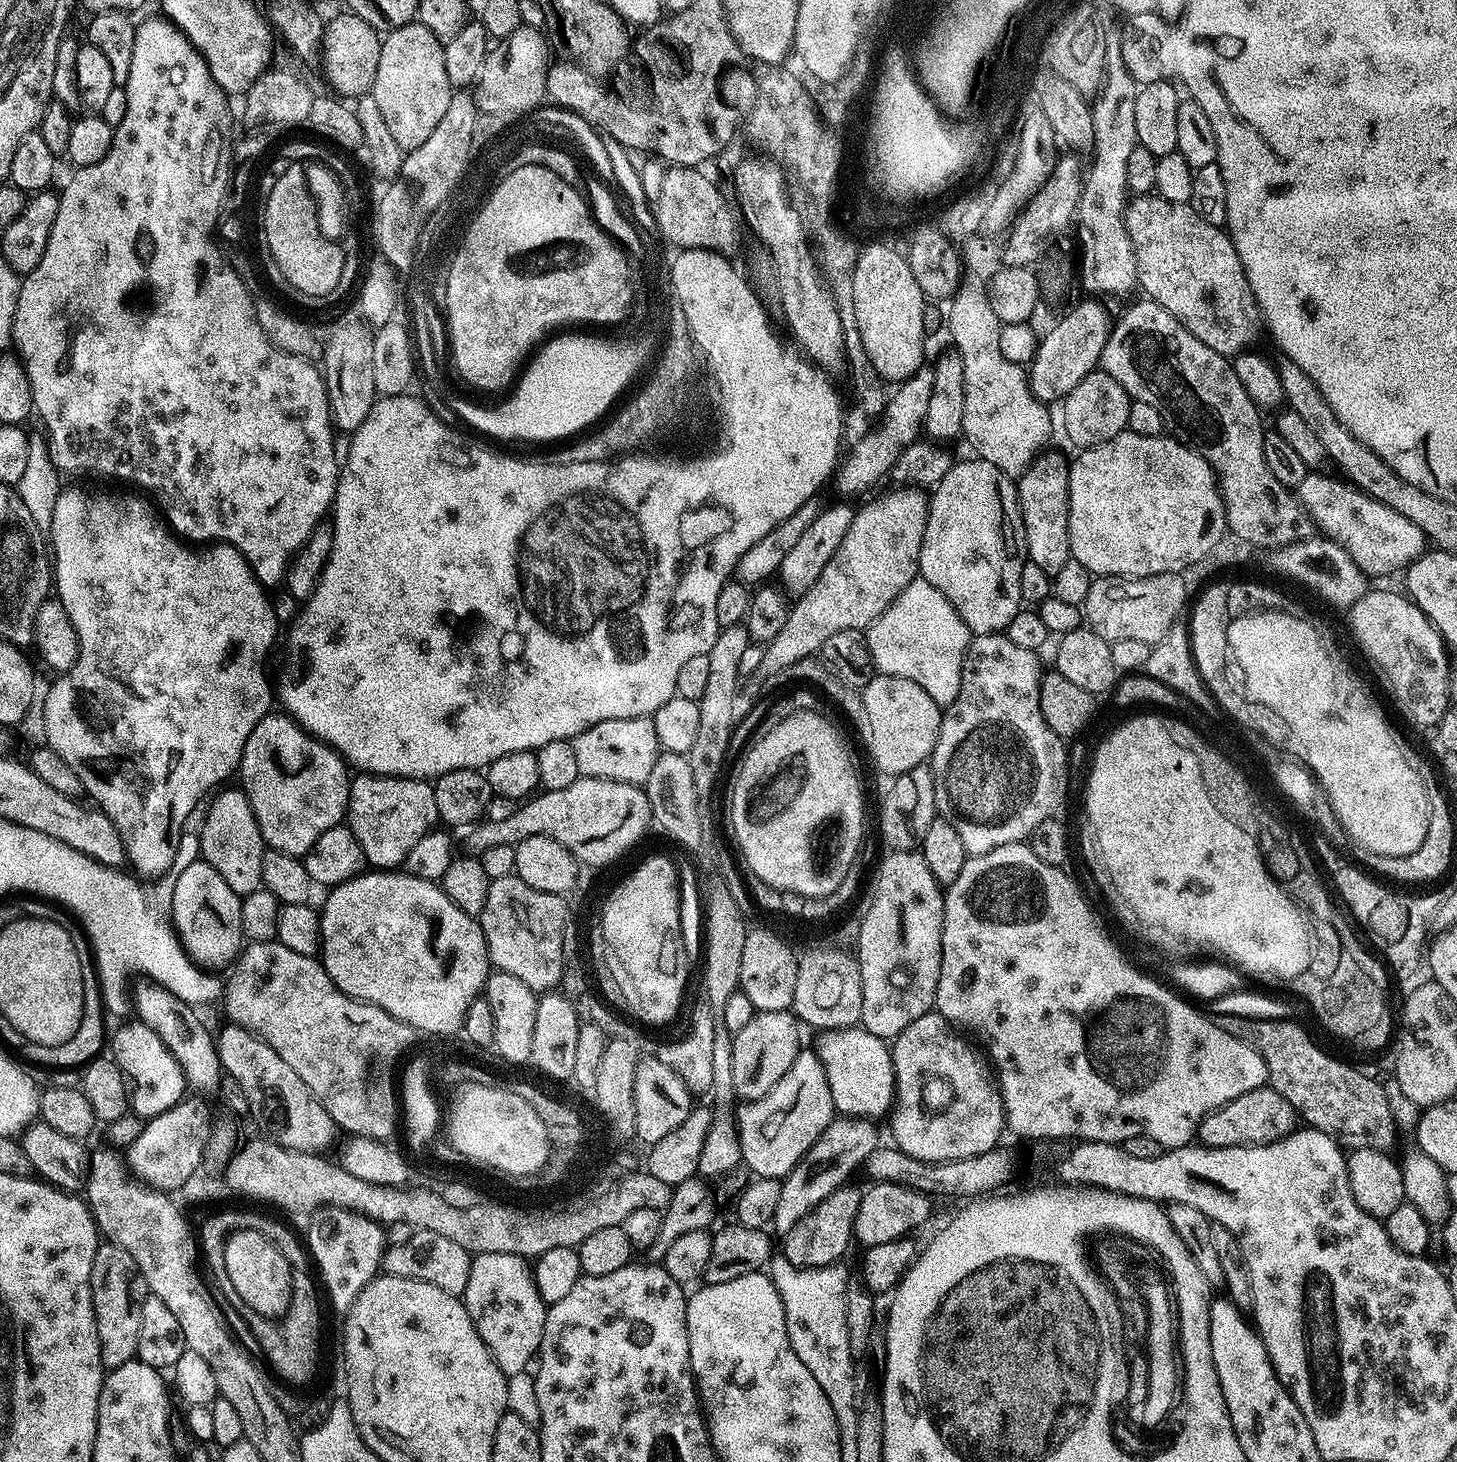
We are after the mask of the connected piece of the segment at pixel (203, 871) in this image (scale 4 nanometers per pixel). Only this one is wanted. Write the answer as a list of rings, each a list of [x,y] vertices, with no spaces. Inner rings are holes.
[[[201,858],[191,863],[171,888],[174,890],[174,898],[170,901],[170,922],[175,932],[177,930],[180,934],[179,943],[204,966],[220,964],[223,960],[233,961],[239,957],[245,943],[240,905],[242,897],[230,890],[222,874],[218,874],[214,866]]]

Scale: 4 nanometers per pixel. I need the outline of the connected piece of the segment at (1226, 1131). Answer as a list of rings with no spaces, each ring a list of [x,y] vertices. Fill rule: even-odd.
[[[1271,1086],[1250,1090],[1209,1112],[1198,1125],[1198,1140],[1206,1148],[1235,1148],[1238,1144],[1269,1144],[1297,1131],[1296,1111]]]

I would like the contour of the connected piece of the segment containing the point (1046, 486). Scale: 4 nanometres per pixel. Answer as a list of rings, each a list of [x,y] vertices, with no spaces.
[[[1053,450],[1045,451],[1019,477],[1016,493],[1020,499],[1020,513],[1026,530],[1028,543],[1027,559],[1034,566],[1046,570],[1048,576],[1054,577],[1072,555],[1070,546],[1070,478],[1069,461],[1063,460]]]

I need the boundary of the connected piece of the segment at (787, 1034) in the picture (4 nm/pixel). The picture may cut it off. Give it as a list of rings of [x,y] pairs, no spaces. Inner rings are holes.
[[[791,1011],[757,1012],[750,1018],[745,1028],[732,1038],[734,1058],[734,1093],[741,1101],[757,1100],[768,1091],[794,1066],[794,1058],[802,1051],[800,1044],[801,1025]]]

